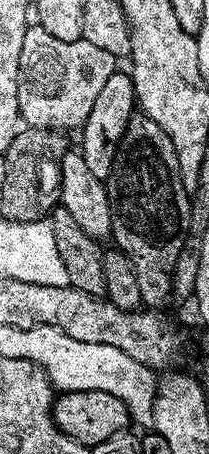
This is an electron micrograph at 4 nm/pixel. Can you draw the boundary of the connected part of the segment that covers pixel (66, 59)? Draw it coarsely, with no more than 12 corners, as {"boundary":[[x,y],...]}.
{"boundary":[[29,25],[18,105],[30,127],[83,128],[118,63]]}

